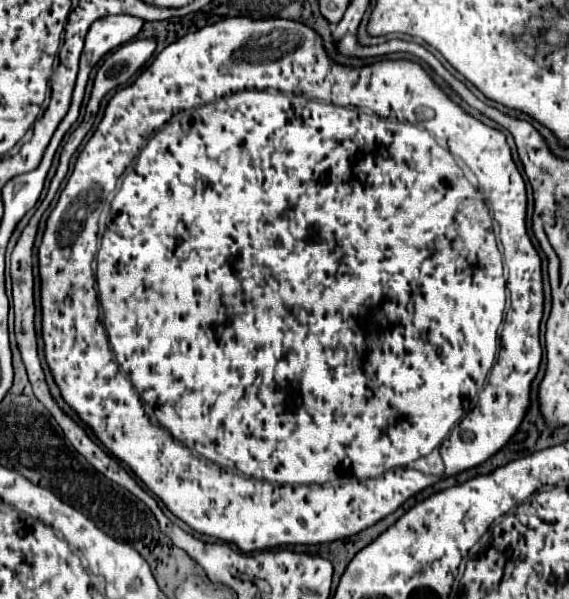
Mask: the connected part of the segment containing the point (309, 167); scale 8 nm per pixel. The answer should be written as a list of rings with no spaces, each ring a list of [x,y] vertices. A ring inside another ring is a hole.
[[[228,17],[228,19],[222,19],[222,21],[218,21],[218,23],[214,23],[214,25],[206,25],[206,27],[202,27],[202,29],[200,29],[200,31],[194,31],[194,33],[188,33],[188,35],[184,35],[184,37],[180,37],[180,39],[178,39],[178,41],[174,41],[174,43],[170,43],[170,45],[168,45],[168,47],[166,47],[166,49],[164,49],[164,51],[160,51],[160,53],[158,53],[158,55],[156,55],[156,59],[154,59],[154,61],[152,61],[152,63],[150,63],[150,67],[146,67],[146,69],[144,69],[144,71],[142,71],[142,73],[140,73],[140,75],[138,75],[138,79],[136,79],[136,81],[134,81],[134,83],[132,83],[132,85],[128,85],[128,87],[124,87],[124,89],[120,89],[120,91],[118,91],[118,93],[116,93],[116,95],[114,95],[114,97],[112,97],[112,99],[110,99],[110,101],[108,101],[108,105],[106,105],[106,111],[104,111],[104,117],[102,117],[102,121],[100,121],[100,125],[98,125],[98,127],[96,127],[96,131],[94,131],[94,135],[92,135],[92,137],[90,137],[90,141],[88,141],[88,143],[86,143],[86,147],[84,147],[84,149],[82,149],[82,153],[80,153],[80,155],[78,155],[78,159],[76,159],[76,165],[74,165],[74,171],[72,171],[72,175],[70,175],[70,179],[68,179],[68,183],[66,183],[66,187],[64,187],[64,189],[62,189],[62,193],[60,193],[60,199],[58,199],[58,203],[56,203],[56,207],[54,207],[54,209],[52,209],[52,213],[50,213],[50,217],[48,217],[48,221],[46,221],[46,229],[44,229],[44,237],[42,237],[42,243],[40,243],[40,247],[38,247],[38,265],[40,265],[40,305],[42,305],[42,339],[44,339],[44,359],[46,359],[46,363],[48,363],[48,367],[50,367],[50,371],[52,371],[52,377],[54,377],[54,381],[56,381],[56,385],[58,385],[58,389],[60,389],[60,395],[62,395],[62,399],[64,399],[64,401],[66,401],[66,403],[68,403],[68,405],[70,405],[70,407],[72,407],[72,411],[74,411],[74,413],[76,413],[76,415],[78,415],[78,417],[80,417],[80,419],[82,419],[82,421],[84,421],[84,423],[86,423],[86,425],[88,425],[88,427],[90,427],[90,429],[92,429],[92,431],[94,431],[94,435],[96,435],[96,437],[98,437],[98,439],[100,439],[100,441],[102,441],[102,445],[104,445],[104,447],[106,447],[106,449],[108,449],[108,451],[110,451],[110,453],[112,453],[112,455],[114,455],[114,457],[116,457],[116,459],[118,459],[118,461],[122,461],[122,463],[126,463],[126,465],[128,465],[128,467],[130,467],[130,469],[132,469],[132,473],[134,473],[134,475],[136,475],[136,477],[138,477],[138,479],[140,479],[140,481],[142,481],[142,483],[144,483],[144,485],[146,485],[146,487],[148,487],[148,489],[150,489],[150,491],[152,491],[152,493],[154,493],[154,495],[156,495],[156,497],[160,497],[160,499],[162,499],[162,503],[164,503],[164,505],[166,505],[166,507],[168,507],[168,509],[170,509],[170,511],[172,511],[172,513],[174,513],[174,515],[176,515],[176,517],[178,517],[178,519],[182,519],[182,521],[184,521],[184,523],[186,523],[186,525],[188,525],[188,527],[190,527],[190,529],[194,529],[194,531],[198,531],[198,533],[202,533],[202,535],[208,535],[208,537],[214,537],[214,539],[220,539],[220,541],[228,541],[228,543],[234,543],[234,545],[238,545],[238,549],[240,549],[240,551],[244,551],[244,553],[252,553],[252,551],[262,551],[262,549],[274,549],[274,547],[282,547],[282,545],[318,545],[318,543],[332,543],[332,541],[338,541],[338,539],[346,539],[346,537],[352,537],[352,535],[356,535],[356,533],[360,533],[360,531],[362,531],[362,529],[366,529],[366,527],[370,527],[370,525],[374,525],[374,523],[378,523],[378,521],[382,521],[382,519],[384,519],[384,517],[386,517],[386,515],[390,515],[390,513],[394,513],[394,511],[396,511],[396,509],[398,509],[398,507],[400,507],[400,505],[402,505],[402,503],[404,503],[404,501],[406,501],[406,499],[408,499],[408,497],[412,497],[412,495],[414,495],[414,493],[418,493],[418,491],[422,491],[422,489],[424,489],[424,487],[428,487],[428,485],[434,485],[434,483],[436,483],[436,481],[440,481],[440,479],[446,479],[446,477],[452,477],[452,475],[456,475],[456,473],[462,473],[462,471],[466,471],[466,469],[472,469],[472,467],[476,467],[476,465],[480,465],[480,463],[484,463],[484,461],[488,461],[488,459],[490,459],[490,457],[492,457],[492,455],[496,455],[496,453],[498,453],[498,451],[500,451],[500,449],[502,449],[502,447],[504,447],[504,445],[506,445],[506,443],[508,443],[508,441],[510,441],[510,437],[512,437],[512,435],[514,435],[514,433],[516,433],[516,431],[518,431],[518,427],[520,427],[520,423],[522,423],[522,421],[524,421],[524,417],[526,417],[526,413],[528,413],[528,407],[530,407],[530,387],[532,387],[532,381],[534,381],[534,377],[536,377],[536,375],[538,375],[538,369],[540,369],[540,361],[542,361],[542,345],[540,345],[540,321],[542,321],[542,315],[544,315],[544,289],[542,289],[542,259],[540,259],[540,255],[538,255],[538,251],[536,251],[536,249],[534,249],[534,245],[532,245],[532,241],[530,241],[530,237],[528,237],[528,231],[526,231],[526,185],[524,185],[524,179],[522,179],[522,175],[520,175],[520,171],[518,171],[518,167],[516,167],[516,163],[514,163],[514,159],[512,159],[512,151],[510,151],[510,147],[508,147],[508,143],[506,143],[506,135],[504,135],[504,133],[502,133],[502,131],[500,131],[500,129],[494,129],[494,127],[490,127],[490,125],[484,125],[484,123],[482,123],[482,121],[478,121],[478,119],[476,119],[476,117],[472,117],[472,115],[468,115],[468,113],[466,113],[466,111],[464,111],[464,109],[462,109],[462,107],[460,107],[460,105],[458,105],[458,103],[454,103],[454,101],[452,101],[452,99],[450,99],[450,97],[448,97],[448,95],[446,95],[446,93],[444,93],[444,89],[440,89],[440,87],[438,87],[438,83],[436,83],[436,81],[434,81],[434,79],[432,79],[432,77],[430,77],[430,75],[428,75],[428,73],[426,73],[426,71],[424,71],[424,67],[422,67],[422,65],[420,65],[420,63],[416,63],[416,61],[408,61],[408,59],[382,59],[382,61],[376,61],[376,63],[370,63],[370,65],[360,65],[360,67],[350,67],[350,65],[340,65],[340,63],[338,63],[338,61],[334,61],[334,59],[330,59],[330,55],[328,55],[328,53],[326,53],[326,49],[324,49],[324,45],[322,45],[322,39],[320,39],[320,37],[316,37],[316,35],[314,35],[314,29],[310,29],[310,27],[308,27],[308,25],[302,25],[302,23],[300,23],[300,21],[292,21],[292,19],[250,19],[250,17]],[[112,191],[114,191],[114,193],[116,193],[116,195],[114,195],[114,197],[112,197],[112,203],[110,203],[110,213],[108,213],[108,223],[106,223],[106,229],[104,229],[104,235],[102,235],[102,241],[100,241],[100,242],[99,242],[99,240],[98,240],[98,217],[100,217],[100,213],[102,213],[102,207],[104,207],[104,201],[106,201],[106,199],[108,199],[108,195],[110,195],[110,193],[112,193]],[[154,195],[156,195],[156,199],[158,199],[158,197],[166,197],[166,202],[156,202],[156,201],[154,201]],[[95,257],[96,257],[96,283],[98,283],[98,297],[100,297],[100,303],[102,303],[102,311],[104,311],[104,331],[106,331],[106,333],[102,333],[102,327],[101,327],[101,326],[100,326],[100,323],[99,323],[99,322],[98,322],[98,317],[99,317],[99,308],[98,308],[98,299],[96,299],[96,289],[94,289],[94,275],[92,275],[92,269],[90,269],[90,263],[92,263],[92,259],[95,259]],[[438,445],[440,445],[440,457],[442,457],[442,461],[444,461],[444,473],[442,473],[442,475],[424,475],[424,473],[420,473],[420,471],[416,471],[416,469],[412,469],[412,467],[408,467],[408,465],[410,465],[410,463],[414,463],[414,461],[416,461],[416,459],[420,459],[420,457],[424,457],[424,455],[428,455],[428,453],[432,453],[432,449],[434,449],[434,447],[438,447]]]

